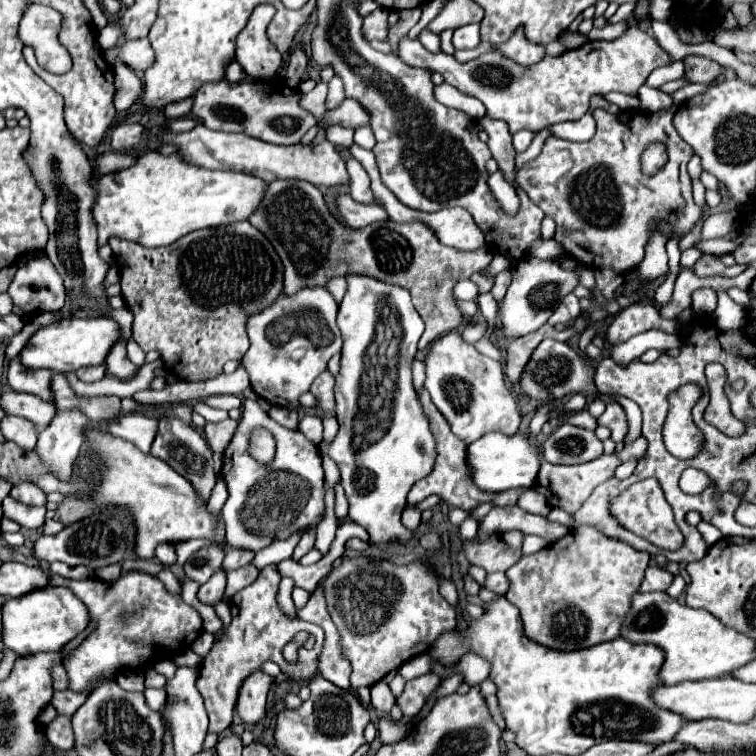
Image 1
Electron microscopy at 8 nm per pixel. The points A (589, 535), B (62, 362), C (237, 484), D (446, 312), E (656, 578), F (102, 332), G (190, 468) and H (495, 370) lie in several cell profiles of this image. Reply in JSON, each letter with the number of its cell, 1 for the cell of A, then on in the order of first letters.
{"A":1,"B":2,"C":3,"D":4,"E":5,"F":2,"G":6,"H":7}

